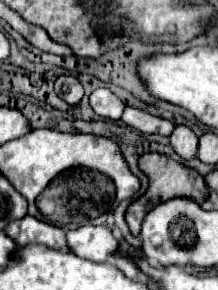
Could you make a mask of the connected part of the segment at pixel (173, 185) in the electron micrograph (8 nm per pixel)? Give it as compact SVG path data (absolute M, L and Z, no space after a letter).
M146 152L140 156L140 168L150 178L150 188L144 196L140 196L128 210L126 222L134 236L140 234L140 224L144 220L144 212L148 212L158 202L166 202L176 196L190 196L194 188L192 168L176 162L158 152Z

